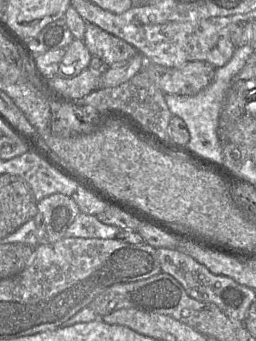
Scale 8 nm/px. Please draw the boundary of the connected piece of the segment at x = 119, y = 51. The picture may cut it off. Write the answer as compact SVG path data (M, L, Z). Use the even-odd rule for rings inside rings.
M92 23L86 25L83 43L92 56L100 58L107 66L125 63L138 52L129 43Z

